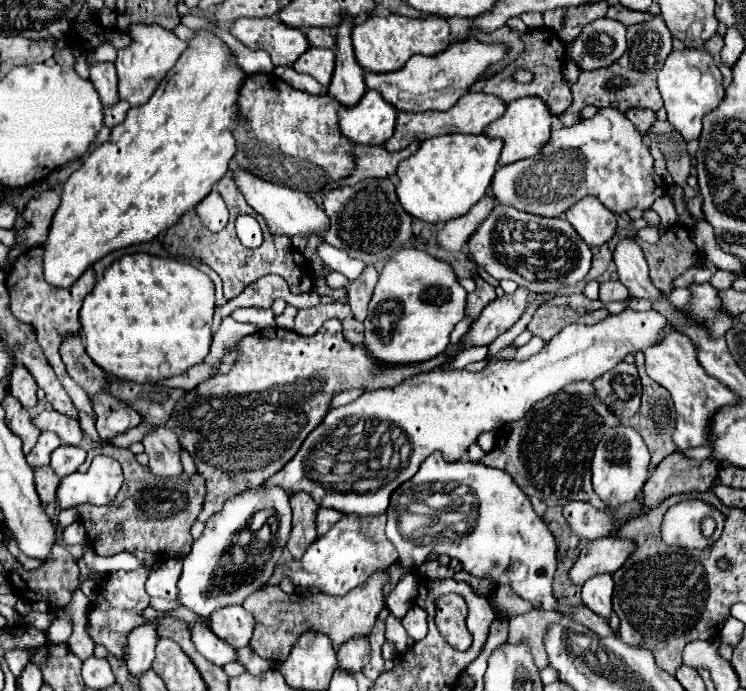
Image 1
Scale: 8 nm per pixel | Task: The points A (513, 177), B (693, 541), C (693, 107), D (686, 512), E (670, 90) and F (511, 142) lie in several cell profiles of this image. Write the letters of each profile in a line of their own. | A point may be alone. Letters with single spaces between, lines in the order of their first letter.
A
B D
C E
F

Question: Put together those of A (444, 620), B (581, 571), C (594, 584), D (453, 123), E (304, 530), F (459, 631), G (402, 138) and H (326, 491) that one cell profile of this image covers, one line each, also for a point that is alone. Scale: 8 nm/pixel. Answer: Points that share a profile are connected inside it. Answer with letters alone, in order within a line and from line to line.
A F
B
C
D G
E
H

